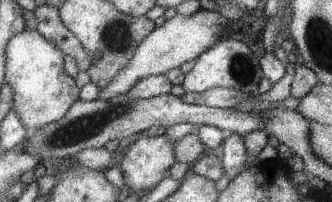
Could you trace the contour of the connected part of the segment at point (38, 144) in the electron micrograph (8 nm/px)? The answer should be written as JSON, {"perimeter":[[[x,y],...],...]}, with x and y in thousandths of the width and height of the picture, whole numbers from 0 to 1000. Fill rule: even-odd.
{"perimeter":[[[386,460],[352,470],[331,500],[283,490],[271,500],[232,495],[217,540],[193,584],[163,599],[148,619],[120,629],[108,653],[72,688],[72,723],[57,743],[84,767],[114,767],[123,792],[139,777],[208,782],[247,743],[277,733],[301,738],[325,698],[373,688],[410,658],[428,658],[440,639],[470,629],[518,629],[533,609],[578,609],[593,624],[651,624],[663,639],[687,639],[717,668],[747,668],[774,639],[795,644],[795,589],[786,559],[759,550],[690,545],[636,535],[596,515],[554,505],[536,475],[488,465],[446,490],[386,490]]]}

